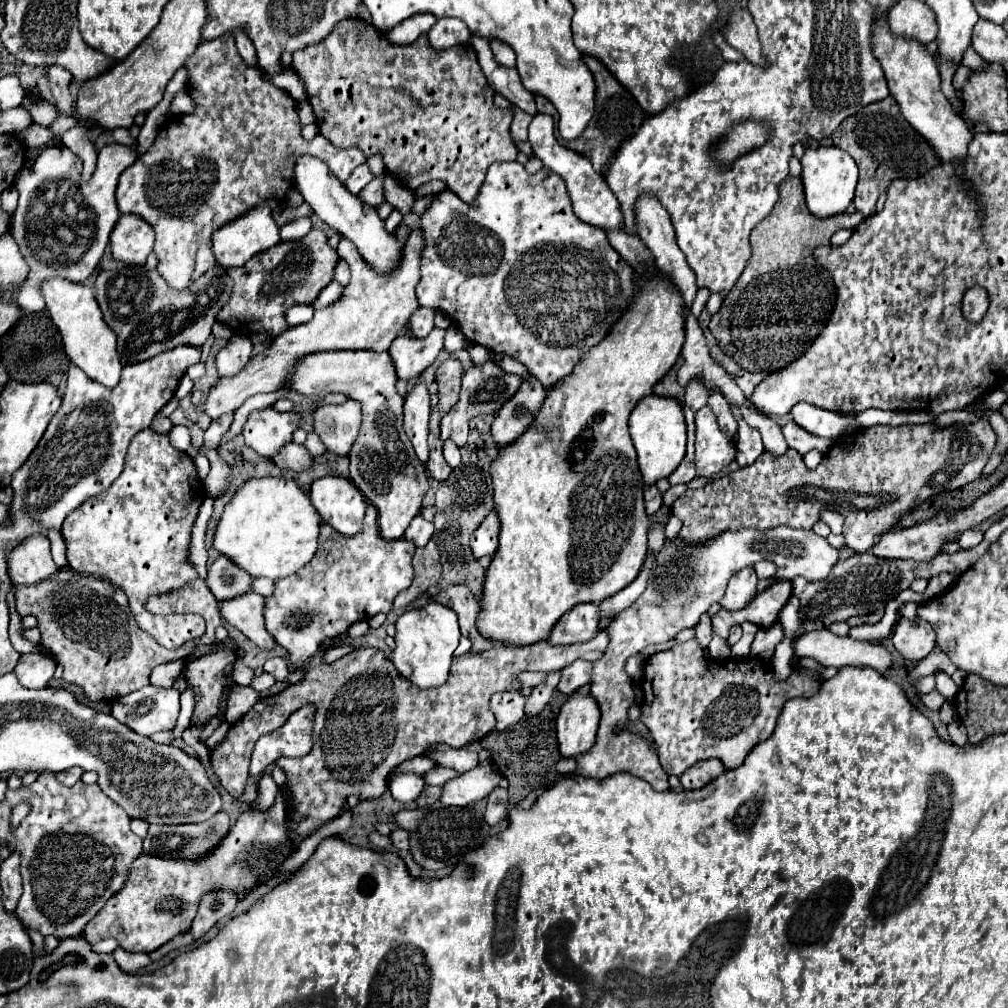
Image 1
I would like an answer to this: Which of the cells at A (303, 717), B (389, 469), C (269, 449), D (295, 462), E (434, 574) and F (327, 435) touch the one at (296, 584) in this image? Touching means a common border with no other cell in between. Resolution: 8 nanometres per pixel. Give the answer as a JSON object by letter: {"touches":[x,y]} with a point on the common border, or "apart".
{"A":"apart","B":{"touches":[378,524]},"C":"apart","D":"apart","E":{"touches":[412,578]},"F":"apart"}

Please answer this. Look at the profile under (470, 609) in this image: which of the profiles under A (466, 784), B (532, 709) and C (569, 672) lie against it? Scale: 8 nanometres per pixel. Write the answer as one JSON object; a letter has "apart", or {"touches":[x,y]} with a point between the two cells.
{"A":"apart","B":"apart","C":"apart"}

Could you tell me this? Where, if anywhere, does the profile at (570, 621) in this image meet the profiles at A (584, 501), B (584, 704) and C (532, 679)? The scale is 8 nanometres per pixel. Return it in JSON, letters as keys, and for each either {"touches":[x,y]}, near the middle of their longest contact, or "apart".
{"A":{"touches":[567,612]},"B":"apart","C":"apart"}

